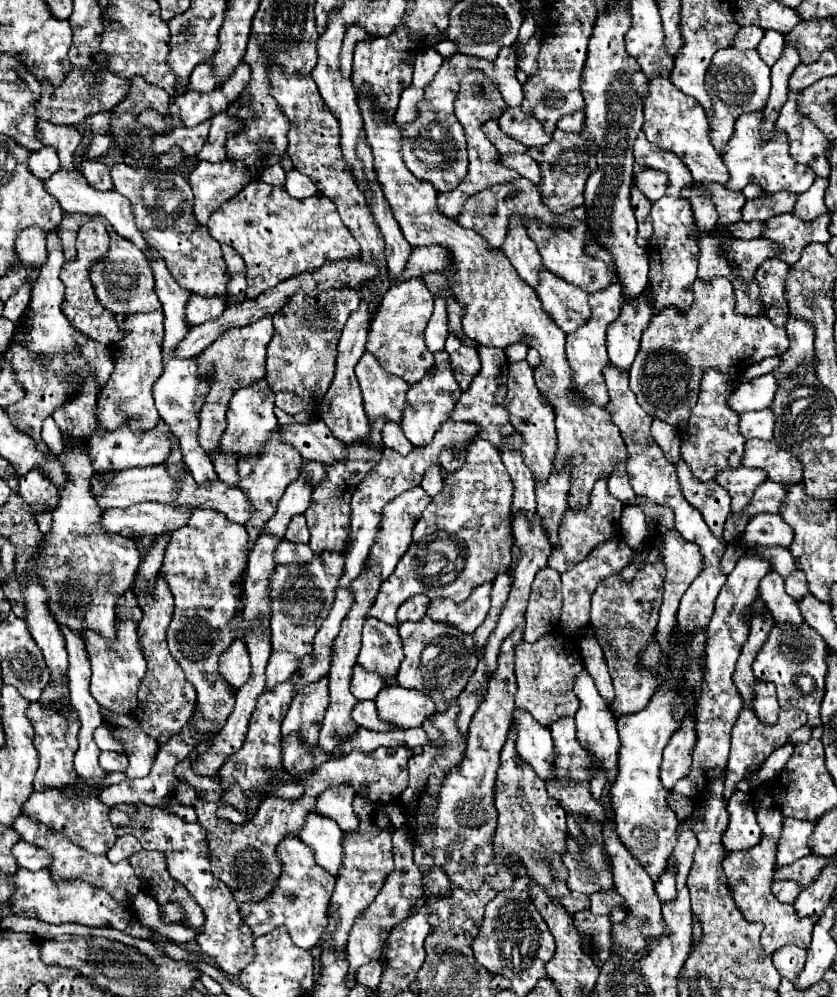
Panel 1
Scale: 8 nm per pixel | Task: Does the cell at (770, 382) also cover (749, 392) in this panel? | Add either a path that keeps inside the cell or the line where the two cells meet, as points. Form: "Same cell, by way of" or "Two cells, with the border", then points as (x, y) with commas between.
Same cell, by way of (760, 391)

